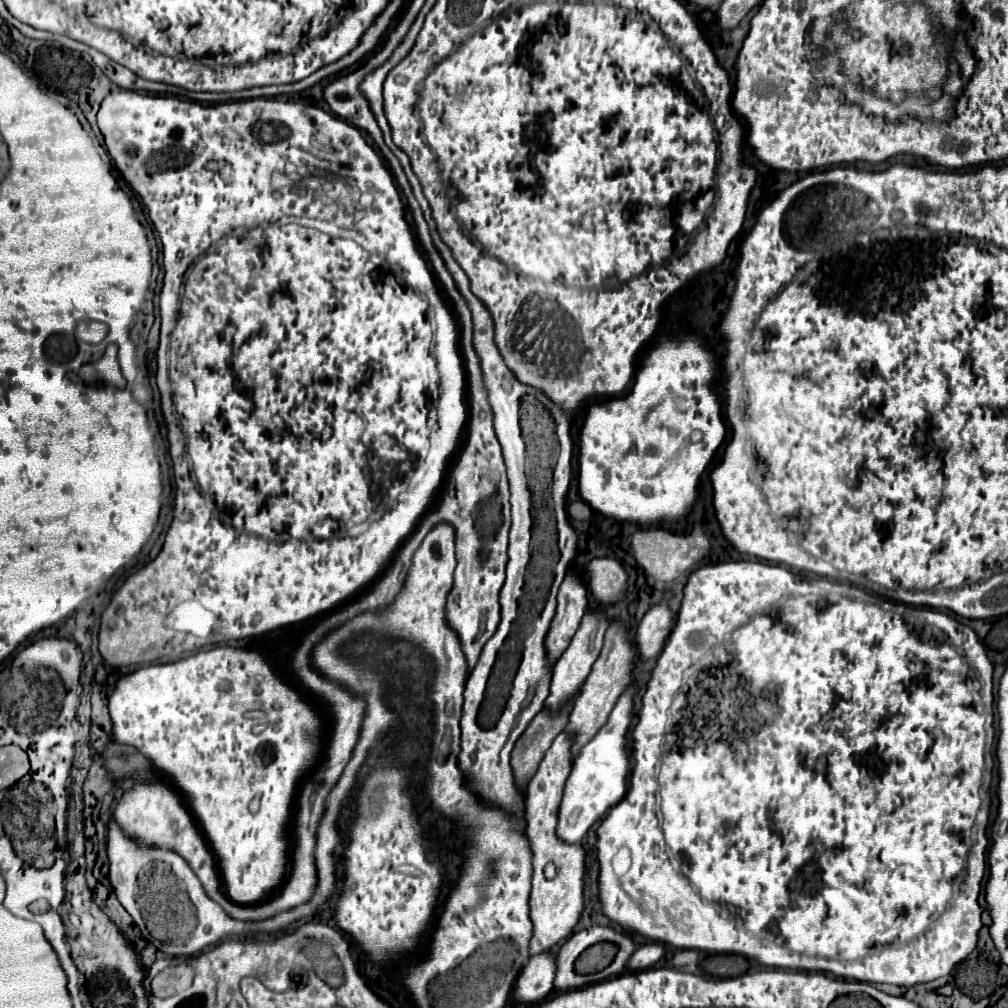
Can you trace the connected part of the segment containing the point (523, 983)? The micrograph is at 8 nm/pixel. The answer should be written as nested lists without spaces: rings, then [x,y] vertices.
[[[540,952],[528,960],[524,970],[520,972],[514,994],[520,1002],[540,1002],[554,990],[554,978],[558,956],[554,952]]]

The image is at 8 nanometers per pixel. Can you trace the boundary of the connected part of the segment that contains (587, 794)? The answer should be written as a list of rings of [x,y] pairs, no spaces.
[[[632,684],[618,698],[606,724],[586,746],[582,746],[580,754],[574,760],[572,774],[564,788],[564,798],[560,804],[560,820],[558,820],[558,836],[570,844],[582,842],[590,826],[596,820],[600,820],[608,812],[608,808],[618,804],[626,794],[626,782],[630,772],[630,742],[626,734],[632,722],[634,696],[636,696],[636,686]]]

